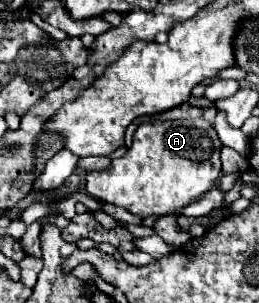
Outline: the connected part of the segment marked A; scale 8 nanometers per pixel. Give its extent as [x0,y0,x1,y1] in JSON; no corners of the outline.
[85,120,223,218]

